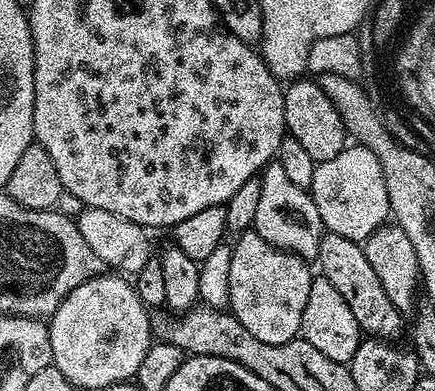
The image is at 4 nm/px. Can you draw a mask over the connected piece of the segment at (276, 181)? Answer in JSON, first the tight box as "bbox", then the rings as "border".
{"bbox":[253,160,323,260],"border":[[[272,160],[263,167],[261,177],[261,201],[257,204],[257,216],[253,229],[269,244],[289,254],[296,254],[304,260],[319,257],[319,239],[323,237],[323,221],[317,212],[317,204],[308,191],[297,188],[285,176],[285,168],[277,160]]]}

